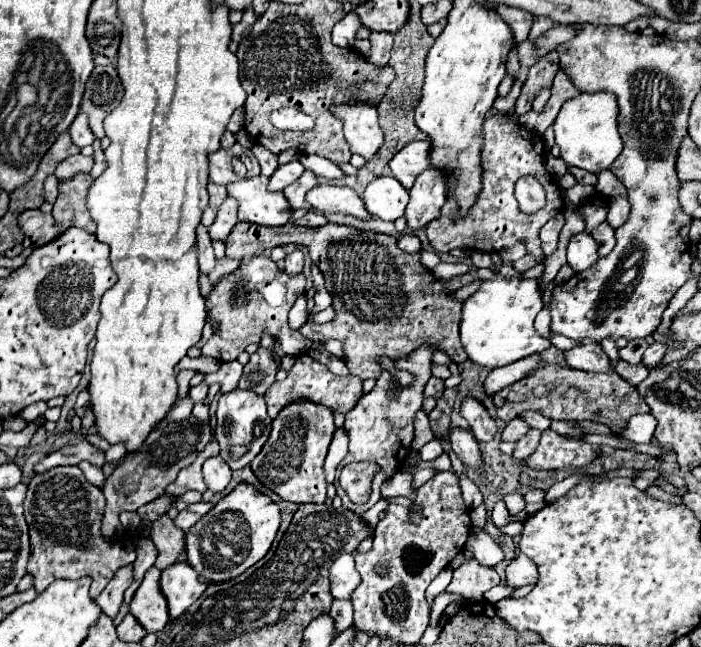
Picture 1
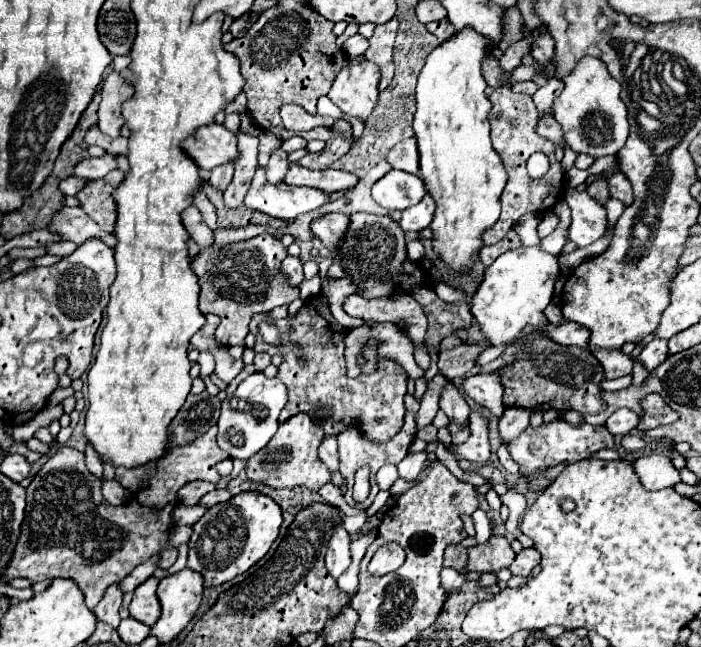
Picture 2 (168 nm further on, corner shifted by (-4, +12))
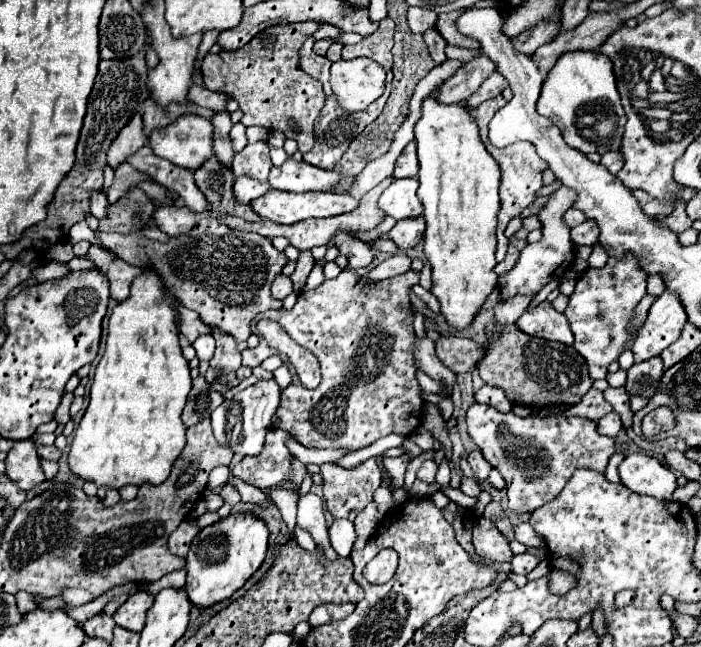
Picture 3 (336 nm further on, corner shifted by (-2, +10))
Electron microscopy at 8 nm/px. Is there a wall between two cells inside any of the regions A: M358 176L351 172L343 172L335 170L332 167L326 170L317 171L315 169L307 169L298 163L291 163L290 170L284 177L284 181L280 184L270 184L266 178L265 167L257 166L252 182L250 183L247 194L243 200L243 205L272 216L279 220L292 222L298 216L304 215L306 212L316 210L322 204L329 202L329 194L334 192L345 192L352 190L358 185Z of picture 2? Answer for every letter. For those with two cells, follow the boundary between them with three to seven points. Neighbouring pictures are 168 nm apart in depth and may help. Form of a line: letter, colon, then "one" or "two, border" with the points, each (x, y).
A: two, border (283, 181), (294, 185), (308, 185), (312, 188), (320, 189), (327, 195)

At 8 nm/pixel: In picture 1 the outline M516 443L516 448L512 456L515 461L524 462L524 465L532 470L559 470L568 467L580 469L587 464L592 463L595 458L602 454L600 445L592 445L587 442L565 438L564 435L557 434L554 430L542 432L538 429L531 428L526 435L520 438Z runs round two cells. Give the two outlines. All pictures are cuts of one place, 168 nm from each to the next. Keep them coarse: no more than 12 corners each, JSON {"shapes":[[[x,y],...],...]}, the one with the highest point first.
{"shapes":[[[531,428],[515,442],[512,456],[524,461],[534,452],[542,431]],[[542,432],[523,461],[532,470],[580,469],[600,445]]]}

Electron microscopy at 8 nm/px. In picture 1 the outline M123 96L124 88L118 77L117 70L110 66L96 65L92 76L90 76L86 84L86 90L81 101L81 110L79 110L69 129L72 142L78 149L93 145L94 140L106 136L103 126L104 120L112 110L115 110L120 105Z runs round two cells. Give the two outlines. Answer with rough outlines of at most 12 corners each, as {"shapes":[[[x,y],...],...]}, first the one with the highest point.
{"shapes":[[[95,66],[81,109],[97,139],[104,120],[120,105],[123,84],[117,70]],[[79,110],[69,134],[78,149],[97,139],[89,128],[88,116]]]}

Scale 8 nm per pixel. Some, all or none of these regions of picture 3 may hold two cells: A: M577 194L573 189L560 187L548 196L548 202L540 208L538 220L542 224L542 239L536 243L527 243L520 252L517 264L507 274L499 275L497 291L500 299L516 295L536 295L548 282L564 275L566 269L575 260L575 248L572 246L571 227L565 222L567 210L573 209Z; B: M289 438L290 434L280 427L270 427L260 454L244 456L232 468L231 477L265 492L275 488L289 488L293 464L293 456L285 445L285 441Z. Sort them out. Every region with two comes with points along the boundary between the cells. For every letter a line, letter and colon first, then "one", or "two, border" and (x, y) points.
A: one
B: one

